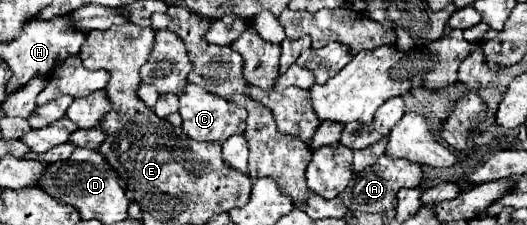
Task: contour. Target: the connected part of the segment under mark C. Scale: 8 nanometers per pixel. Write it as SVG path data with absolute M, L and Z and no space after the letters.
M188 84L184 94L180 96L180 116L182 130L196 142L224 142L234 134L242 134L246 128L246 108L232 104L232 100L224 100L206 92L196 84Z

